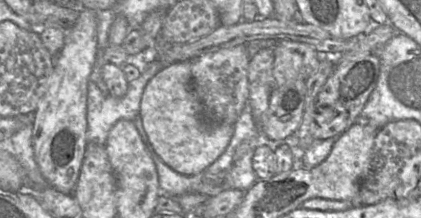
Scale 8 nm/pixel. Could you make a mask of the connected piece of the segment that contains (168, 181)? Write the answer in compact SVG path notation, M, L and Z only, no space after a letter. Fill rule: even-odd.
M140 114L134 119L134 123L152 159L156 164L161 193L174 198L186 193L191 193L190 178L170 168L154 151L143 127Z

